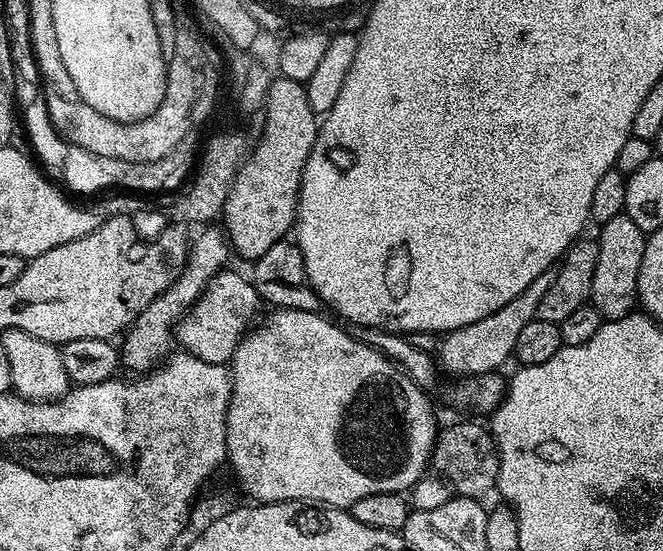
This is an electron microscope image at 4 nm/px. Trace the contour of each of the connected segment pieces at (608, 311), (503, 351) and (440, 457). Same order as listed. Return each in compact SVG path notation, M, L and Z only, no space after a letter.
M628 215L610 218L610 222L599 225L598 266L594 266L594 286L591 304L600 311L604 320L617 320L629 315L637 307L638 270L642 266L646 233Z
M547 268L518 298L506 302L502 310L494 314L486 314L486 318L478 318L478 322L470 322L470 326L462 326L447 333L438 344L438 364L452 375L452 378L463 378L466 376L481 376L487 372L494 372L503 369L503 364L513 359L518 334L526 327L526 322L536 319L538 302L542 302L542 294L550 290L550 282L554 282L556 268Z
M452 424L448 429L441 431L436 437L436 444L432 447L432 459L430 468L437 477L447 481L451 491L456 496L471 496L473 498L484 498L488 491L496 488L498 478L498 466L500 455L496 453L496 443L492 440L491 431L480 424Z

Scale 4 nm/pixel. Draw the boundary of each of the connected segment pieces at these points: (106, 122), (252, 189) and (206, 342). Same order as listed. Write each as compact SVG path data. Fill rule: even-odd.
M172 92L172 96L164 96L162 102L150 116L141 120L122 122L114 118L106 118L106 114L98 114L90 105L80 108L83 100L68 104L68 100L60 100L60 96L45 96L49 110L50 122L59 132L61 138L73 147L80 147L90 154L98 154L107 160L122 162L158 162L181 147L184 137L192 130L188 127L188 116L192 112L184 112L184 100L188 92Z
M285 76L273 79L269 83L268 95L264 97L263 105L269 111L268 130L267 136L264 136L263 147L260 147L258 154L251 154L247 163L237 172L222 213L222 220L225 220L222 228L228 237L231 251L235 255L237 252L242 259L249 262L257 261L275 243L283 241L293 231L302 170L310 158L310 150L314 146L318 131L318 113L310 106L307 87L299 80L291 80Z
M222 271L206 286L206 290L200 293L192 309L176 325L174 329L175 339L178 341L179 347L180 344L184 347L181 349L187 355L196 356L202 362L227 365L236 353L241 338L253 327L252 319L256 316L256 307L261 306L261 304L262 299L256 292L253 281L247 275L244 277L240 272Z

